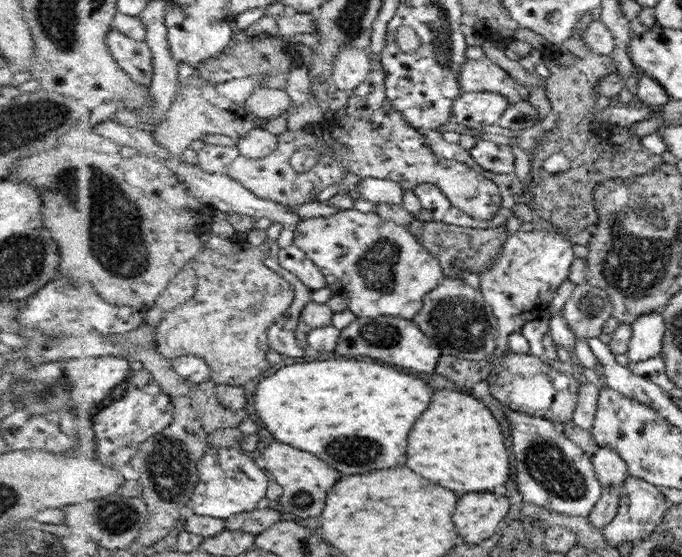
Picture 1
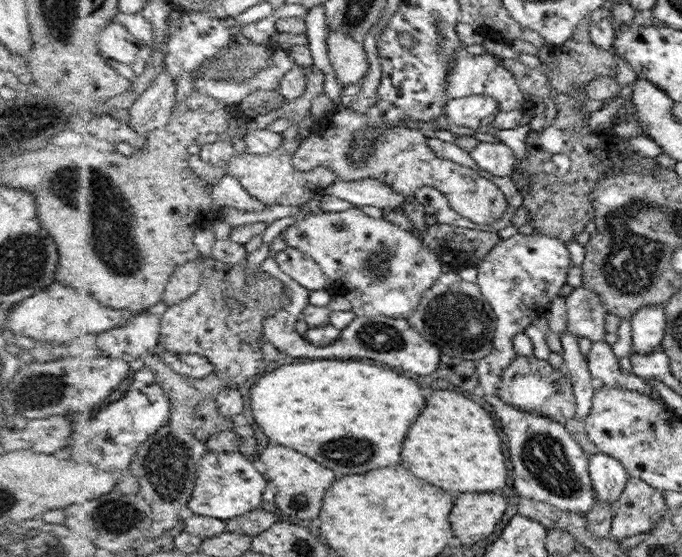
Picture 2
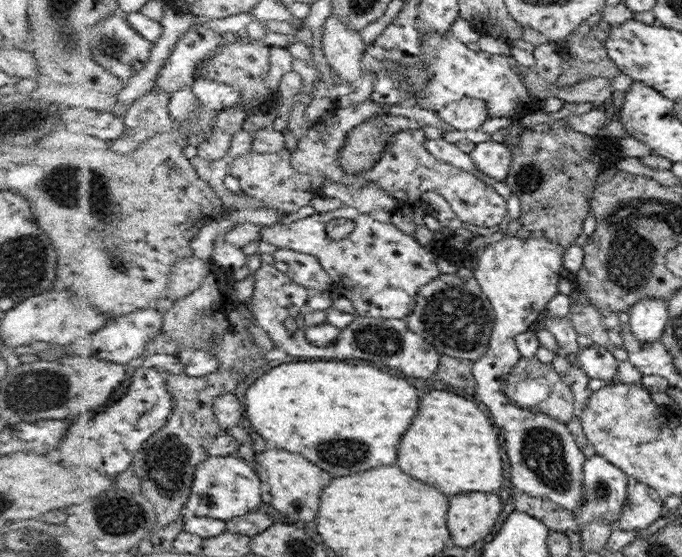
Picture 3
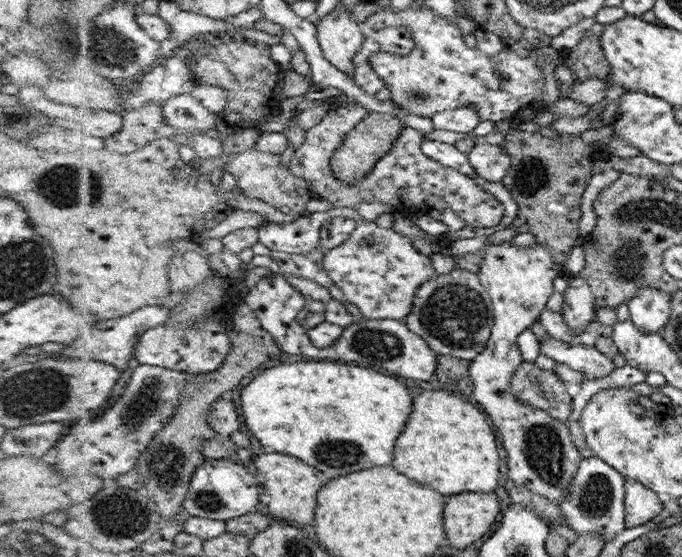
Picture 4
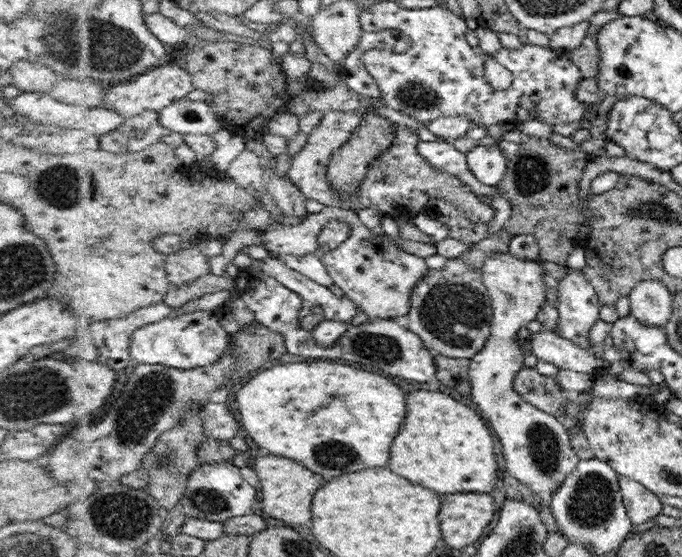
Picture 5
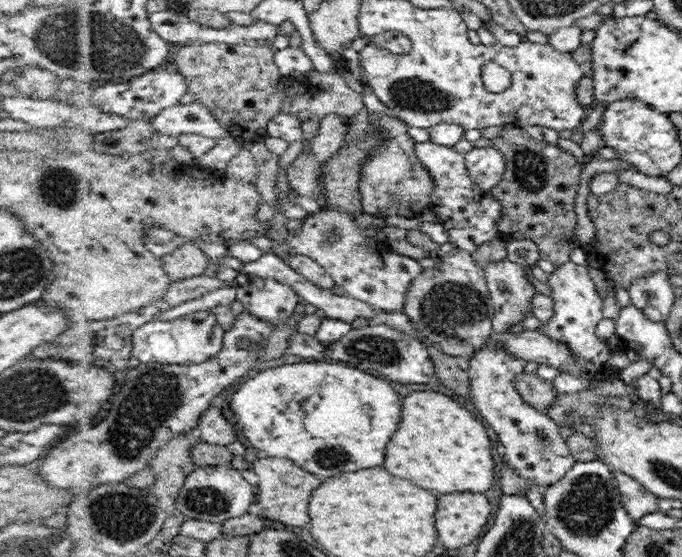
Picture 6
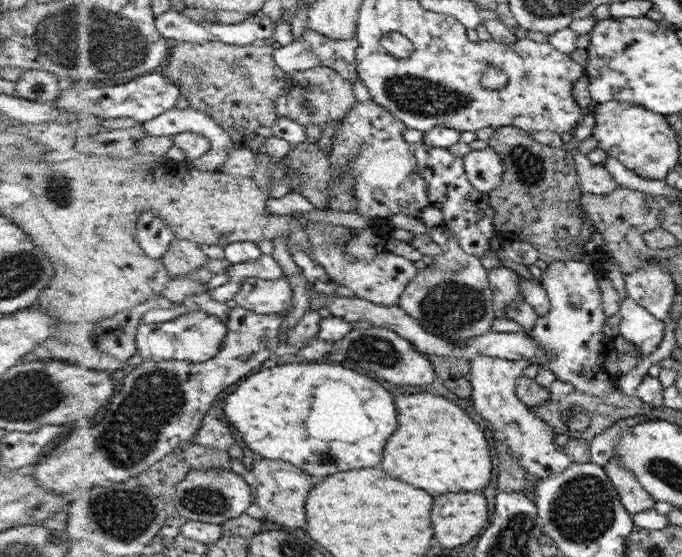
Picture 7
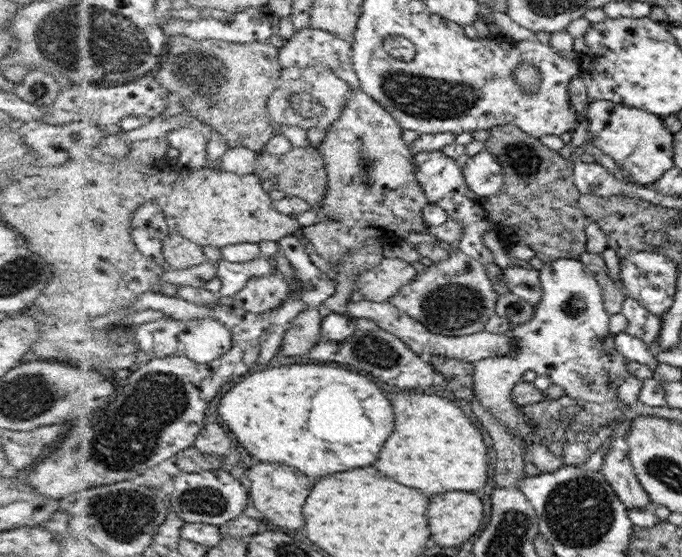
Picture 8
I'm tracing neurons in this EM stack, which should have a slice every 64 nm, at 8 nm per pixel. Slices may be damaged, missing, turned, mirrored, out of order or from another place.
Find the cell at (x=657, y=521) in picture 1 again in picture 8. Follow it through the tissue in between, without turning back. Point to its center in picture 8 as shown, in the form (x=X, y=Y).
(x=616, y=468)

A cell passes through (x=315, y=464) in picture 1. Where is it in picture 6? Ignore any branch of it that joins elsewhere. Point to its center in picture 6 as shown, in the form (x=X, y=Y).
(x=285, y=490)

